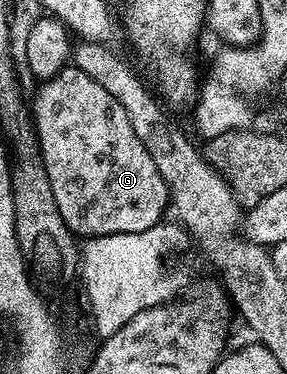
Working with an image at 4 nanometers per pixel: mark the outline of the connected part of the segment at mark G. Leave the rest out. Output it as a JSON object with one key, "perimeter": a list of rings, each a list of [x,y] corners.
{"perimeter":[[[73,66],[62,68],[50,80],[43,80],[37,85],[38,93],[32,100],[32,119],[38,134],[38,146],[42,149],[42,161],[60,210],[60,218],[69,226],[78,238],[107,236],[108,234],[128,234],[143,232],[155,228],[168,212],[170,187],[164,182],[152,154],[144,150],[140,138],[124,114],[124,106],[96,82],[88,78],[84,70]]]}

